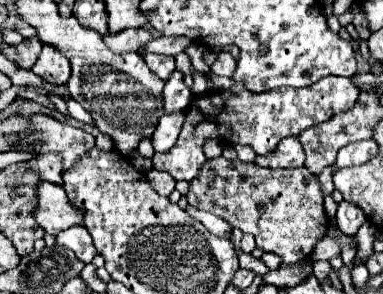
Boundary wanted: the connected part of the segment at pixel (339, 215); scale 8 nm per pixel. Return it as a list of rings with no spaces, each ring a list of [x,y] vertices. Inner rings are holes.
[[[340,202],[338,206],[338,212],[336,212],[336,222],[340,226],[340,230],[348,236],[356,236],[358,228],[366,222],[366,216],[364,212],[352,204],[352,202]]]

